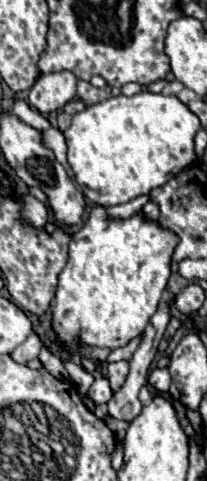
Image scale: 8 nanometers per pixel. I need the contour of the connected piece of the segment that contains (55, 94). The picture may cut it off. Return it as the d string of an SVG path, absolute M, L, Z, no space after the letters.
M70 71L40 75L40 79L32 85L28 103L38 109L42 115L54 113L62 109L76 95L76 77Z

